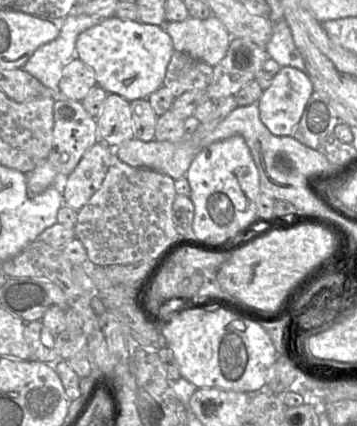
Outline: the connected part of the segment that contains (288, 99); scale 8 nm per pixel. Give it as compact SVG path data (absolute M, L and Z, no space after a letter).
M289 66L281 67L257 103L262 123L275 136L291 136L313 92L312 82L306 72Z

